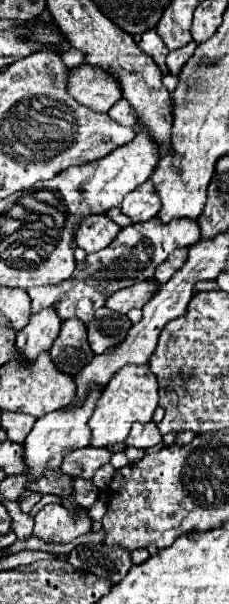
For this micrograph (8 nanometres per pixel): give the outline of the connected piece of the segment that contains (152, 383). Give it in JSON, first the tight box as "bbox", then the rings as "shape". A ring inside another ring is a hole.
{"bbox":[89,366,159,446],"shape":[[[125,366],[121,368],[111,382],[101,390],[97,406],[89,418],[91,428],[91,446],[109,446],[125,442],[125,436],[131,430],[133,422],[147,424],[153,418],[153,412],[159,404],[159,386],[157,376],[149,370],[149,366]]]}

